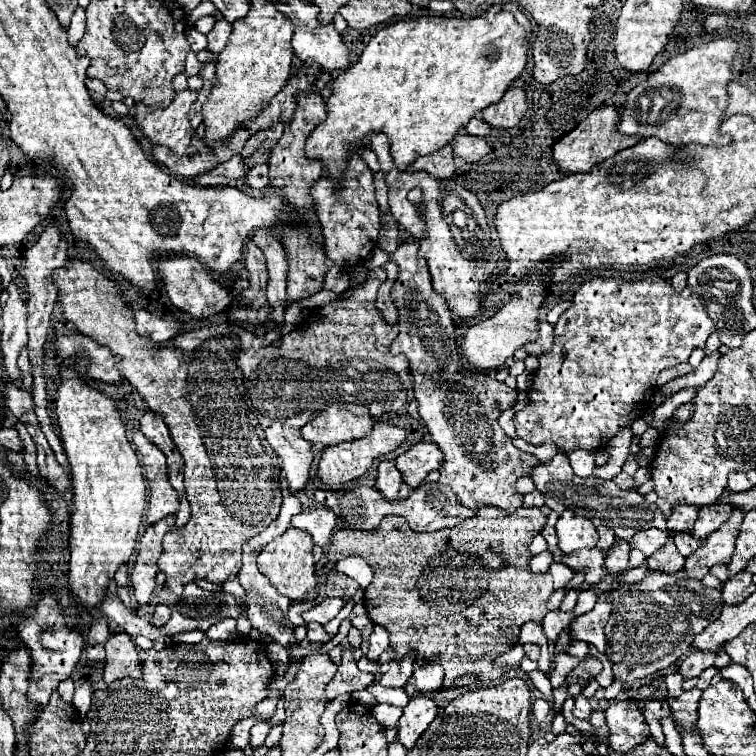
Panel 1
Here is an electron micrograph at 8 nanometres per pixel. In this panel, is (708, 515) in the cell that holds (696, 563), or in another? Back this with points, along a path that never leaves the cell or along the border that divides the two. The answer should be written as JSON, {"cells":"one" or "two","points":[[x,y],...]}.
{"cells":"two","points":[[702,541],[705,541],[709,534],[720,530],[720,527],[723,527],[723,524],[731,518],[734,509]]}

